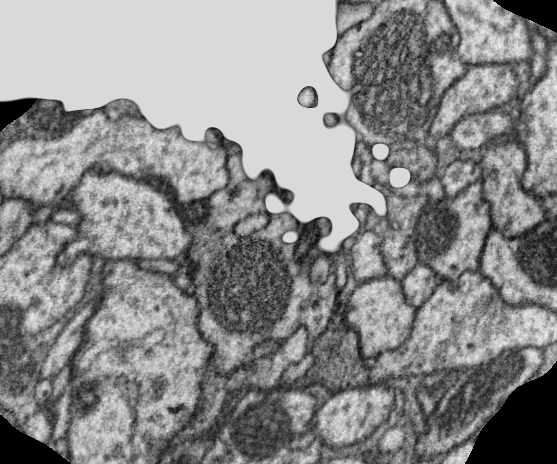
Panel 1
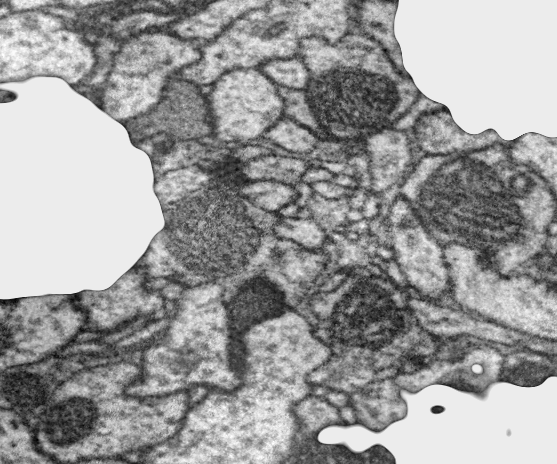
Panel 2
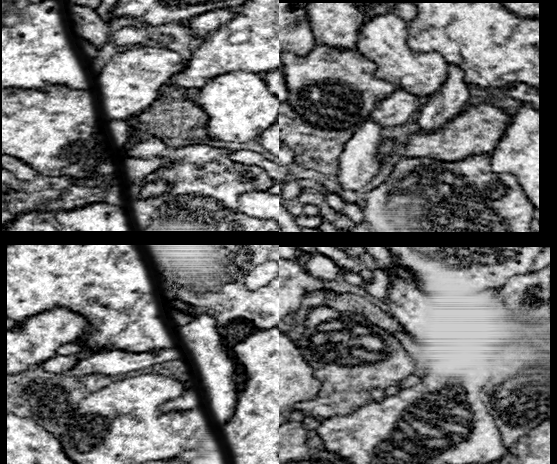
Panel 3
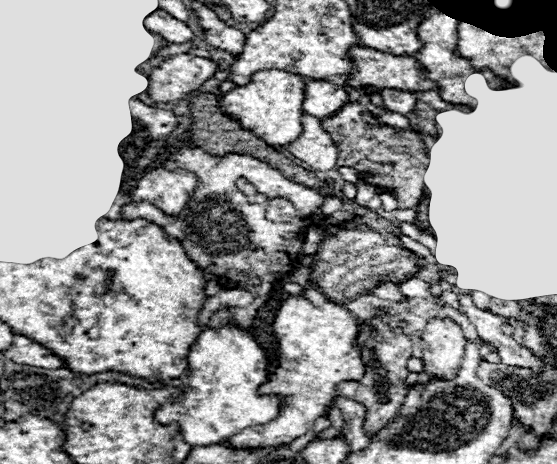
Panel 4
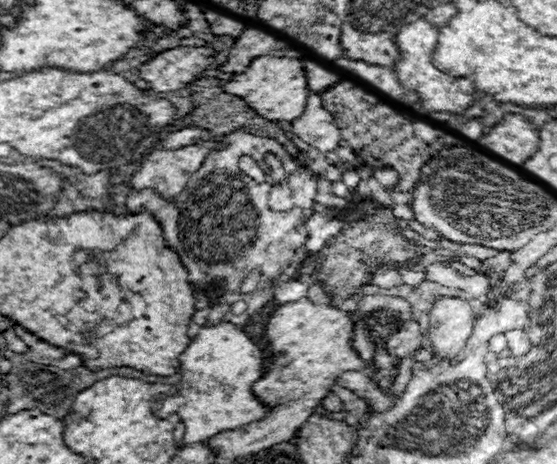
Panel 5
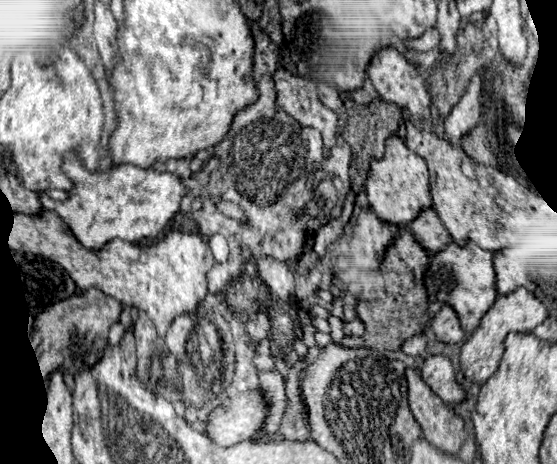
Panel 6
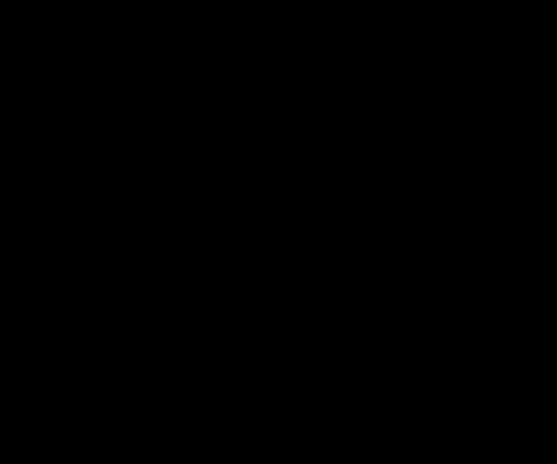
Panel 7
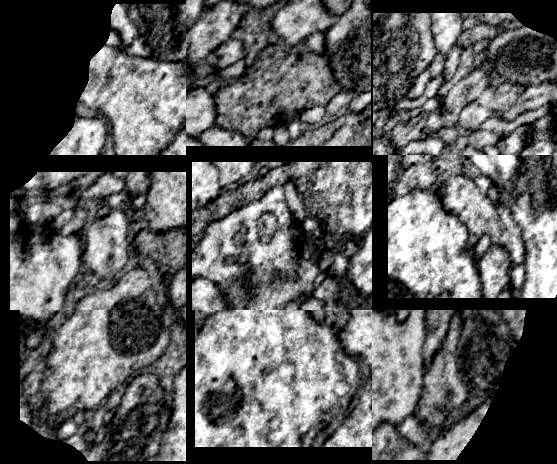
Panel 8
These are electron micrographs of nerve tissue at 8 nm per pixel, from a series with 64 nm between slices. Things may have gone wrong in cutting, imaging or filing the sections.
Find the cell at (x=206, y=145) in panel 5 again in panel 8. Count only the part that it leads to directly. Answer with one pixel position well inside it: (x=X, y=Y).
(x=201, y=302)

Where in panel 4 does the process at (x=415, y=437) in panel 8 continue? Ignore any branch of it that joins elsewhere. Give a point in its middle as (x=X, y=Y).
(x=182, y=450)

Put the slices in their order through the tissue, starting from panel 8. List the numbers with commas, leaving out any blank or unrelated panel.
8, 4, 5, 6, 1, 3, 2

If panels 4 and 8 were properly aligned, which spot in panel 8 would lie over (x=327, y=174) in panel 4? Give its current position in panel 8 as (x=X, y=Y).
(x=262, y=166)

